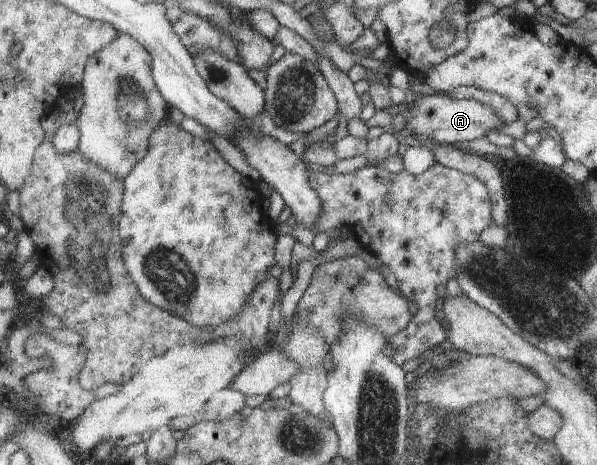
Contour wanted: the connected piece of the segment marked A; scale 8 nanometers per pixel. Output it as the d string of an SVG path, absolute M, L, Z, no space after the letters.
M429 92L423 96L418 96L417 100L408 104L406 110L401 112L410 122L413 133L430 136L444 145L461 147L463 143L470 143L477 139L486 137L493 130L500 130L504 125L503 120L497 115L495 109L489 105L481 103L474 99L454 99L448 95Z

